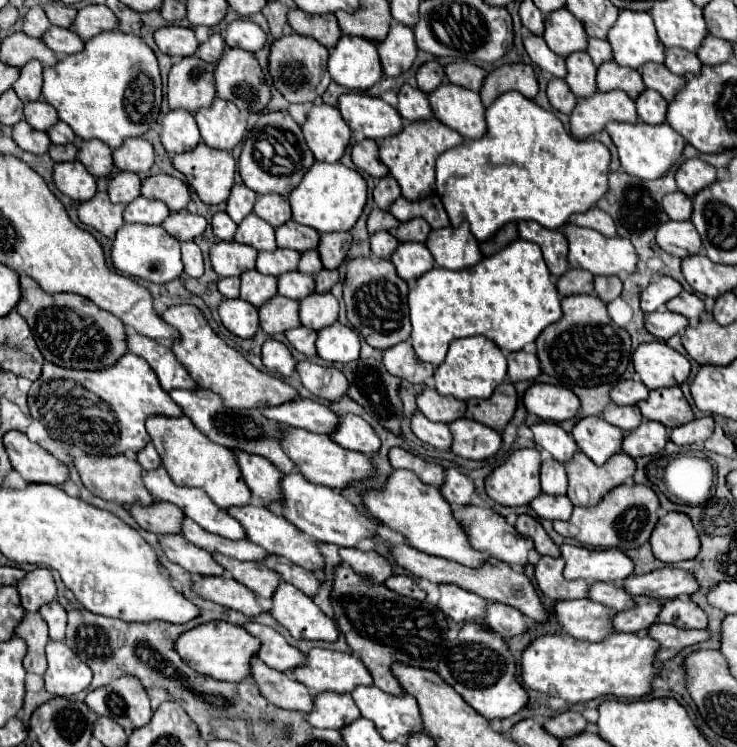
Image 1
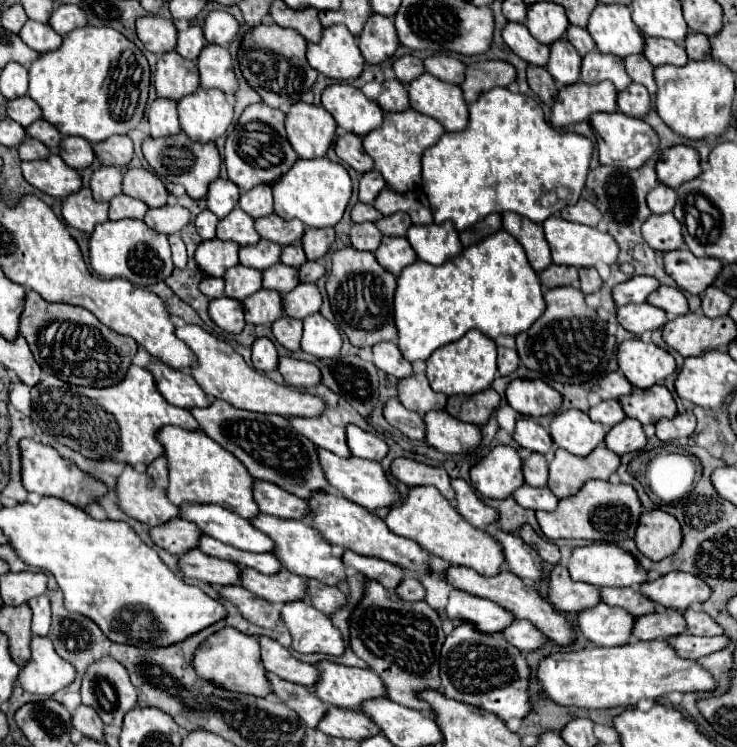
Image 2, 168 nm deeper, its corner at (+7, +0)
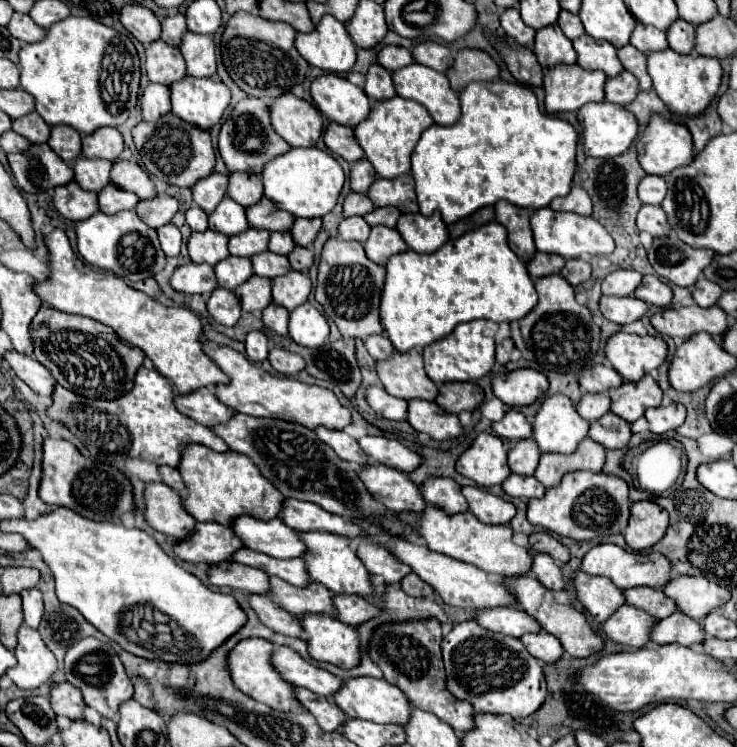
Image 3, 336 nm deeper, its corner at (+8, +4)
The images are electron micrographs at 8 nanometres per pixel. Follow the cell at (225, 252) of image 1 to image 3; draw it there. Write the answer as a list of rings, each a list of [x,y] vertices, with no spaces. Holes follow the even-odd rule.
[[[210,229],[204,233],[192,233],[188,239],[188,255],[194,263],[216,265],[230,255],[228,237]]]

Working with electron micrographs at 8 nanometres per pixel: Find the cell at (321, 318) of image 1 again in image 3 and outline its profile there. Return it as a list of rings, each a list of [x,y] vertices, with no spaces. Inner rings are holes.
[[[288,271],[288,275],[272,279],[272,299],[276,305],[286,307],[288,311],[296,309],[300,303],[306,303],[310,289],[310,277],[300,271]]]

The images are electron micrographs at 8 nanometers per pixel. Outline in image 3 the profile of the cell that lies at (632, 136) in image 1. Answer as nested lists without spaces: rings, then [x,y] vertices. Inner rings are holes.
[[[608,101],[588,103],[588,105],[580,107],[578,121],[582,125],[584,153],[590,155],[590,157],[616,157],[616,155],[622,155],[638,135],[636,117],[630,111],[626,111],[622,105],[614,105],[614,103],[608,103]]]

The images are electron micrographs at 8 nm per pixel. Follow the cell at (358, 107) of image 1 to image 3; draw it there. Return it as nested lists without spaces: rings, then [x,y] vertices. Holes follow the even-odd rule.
[[[324,73],[310,85],[310,95],[320,113],[340,125],[356,127],[370,113],[370,99],[364,91],[336,73]]]

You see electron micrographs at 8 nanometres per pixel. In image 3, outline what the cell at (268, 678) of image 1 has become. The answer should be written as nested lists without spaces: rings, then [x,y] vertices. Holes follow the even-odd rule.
[[[296,687],[296,695],[298,695],[298,701],[304,705],[304,709],[308,709],[316,721],[320,723],[320,727],[324,731],[338,731],[344,721],[346,721],[346,715],[344,711],[340,711],[340,707],[336,707],[334,699],[332,703],[326,699],[326,697],[320,697],[308,689],[302,689],[302,687]]]

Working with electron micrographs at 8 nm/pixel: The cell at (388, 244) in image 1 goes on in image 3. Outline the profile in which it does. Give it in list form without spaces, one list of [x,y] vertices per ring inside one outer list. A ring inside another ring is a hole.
[[[344,217],[338,225],[340,239],[352,239],[364,243],[370,235],[370,225],[362,217]]]

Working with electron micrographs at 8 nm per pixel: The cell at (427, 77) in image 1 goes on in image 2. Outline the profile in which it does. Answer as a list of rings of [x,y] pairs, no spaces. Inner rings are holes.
[[[405,55],[393,63],[393,71],[401,83],[409,85],[411,81],[415,81],[417,77],[421,77],[425,73],[425,67],[423,67],[423,61],[419,57]]]

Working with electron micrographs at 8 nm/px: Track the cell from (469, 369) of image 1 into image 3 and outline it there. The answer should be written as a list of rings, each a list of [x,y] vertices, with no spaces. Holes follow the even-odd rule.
[[[472,321],[472,323],[460,323],[448,339],[438,339],[430,347],[424,347],[424,369],[428,377],[436,383],[448,383],[448,381],[478,381],[486,373],[490,373],[494,361],[494,345],[498,325],[488,321]]]

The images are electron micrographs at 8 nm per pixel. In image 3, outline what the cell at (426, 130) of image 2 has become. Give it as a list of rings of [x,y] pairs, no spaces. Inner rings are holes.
[[[396,95],[392,99],[376,101],[370,115],[354,127],[354,137],[364,149],[366,159],[374,165],[376,173],[384,179],[394,179],[396,175],[410,173],[410,155],[414,151],[414,145],[418,143],[422,131],[430,125],[434,125],[434,121],[424,105]]]

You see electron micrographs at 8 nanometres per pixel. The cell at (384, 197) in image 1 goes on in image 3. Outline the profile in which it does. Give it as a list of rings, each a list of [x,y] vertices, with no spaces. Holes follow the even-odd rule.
[[[360,159],[352,165],[352,171],[350,171],[350,187],[352,191],[356,193],[366,193],[368,187],[372,185],[376,173],[374,173],[374,167],[372,163],[368,163],[368,159]]]

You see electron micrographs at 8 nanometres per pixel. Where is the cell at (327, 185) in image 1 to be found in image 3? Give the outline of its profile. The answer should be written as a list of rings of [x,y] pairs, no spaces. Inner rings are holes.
[[[298,147],[268,161],[262,169],[262,183],[264,197],[294,217],[324,217],[336,205],[344,185],[344,171],[330,153],[316,147]]]

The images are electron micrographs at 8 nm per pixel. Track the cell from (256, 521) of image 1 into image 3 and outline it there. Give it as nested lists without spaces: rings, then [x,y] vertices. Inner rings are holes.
[[[322,531],[304,533],[300,537],[304,537],[304,543],[308,543],[308,551],[312,551],[312,555],[304,555],[312,581],[326,585],[330,591],[340,593],[340,595],[368,597],[374,593],[372,583],[370,583],[370,573],[358,559],[356,551],[350,547],[350,539],[344,539],[340,535],[328,535]]]

